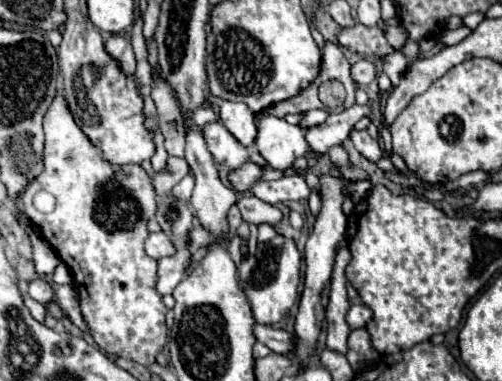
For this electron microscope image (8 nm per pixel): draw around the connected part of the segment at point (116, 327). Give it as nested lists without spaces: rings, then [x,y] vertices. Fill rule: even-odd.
[[[57,97],[57,99],[53,101],[53,105],[49,107],[49,111],[47,111],[47,115],[45,115],[43,127],[45,127],[45,165],[43,165],[41,177],[37,177],[37,181],[33,181],[33,183],[27,187],[25,195],[23,195],[25,215],[27,215],[29,221],[33,223],[35,231],[37,231],[45,241],[49,241],[49,245],[55,249],[55,253],[61,257],[61,261],[71,269],[75,289],[79,291],[79,307],[83,309],[83,319],[85,319],[85,323],[89,325],[89,330],[91,335],[93,335],[93,339],[95,339],[95,343],[101,347],[102,351],[107,351],[109,355],[115,353],[115,355],[119,355],[119,357],[137,361],[137,363],[141,363],[141,365],[153,365],[153,363],[157,361],[157,355],[163,351],[163,347],[165,347],[165,343],[167,343],[167,327],[165,327],[167,307],[163,305],[163,297],[161,297],[161,295],[157,293],[157,289],[155,289],[155,283],[157,283],[157,261],[151,259],[151,257],[145,253],[145,249],[143,249],[143,241],[145,241],[145,237],[149,235],[149,231],[147,231],[147,221],[155,215],[155,209],[157,209],[157,205],[155,205],[155,191],[153,191],[153,187],[151,187],[149,175],[143,171],[141,165],[121,165],[121,167],[117,167],[117,165],[105,163],[105,161],[101,159],[101,155],[97,153],[97,147],[93,147],[93,145],[87,141],[87,137],[81,133],[81,129],[75,125],[75,121],[73,121],[73,117],[71,117],[71,113],[69,113],[69,109],[67,109],[63,97]],[[37,191],[47,191],[47,193],[51,193],[51,195],[55,197],[55,209],[53,209],[51,213],[41,213],[41,211],[35,209],[33,197],[35,197]]]

